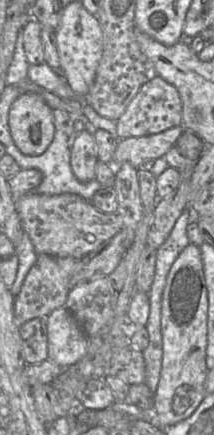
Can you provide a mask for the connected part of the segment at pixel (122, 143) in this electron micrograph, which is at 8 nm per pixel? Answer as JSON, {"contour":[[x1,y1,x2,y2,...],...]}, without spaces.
{"contour":[[181,125,158,134,119,139,112,165,128,162,138,168,150,159,164,157,185,130]]}

